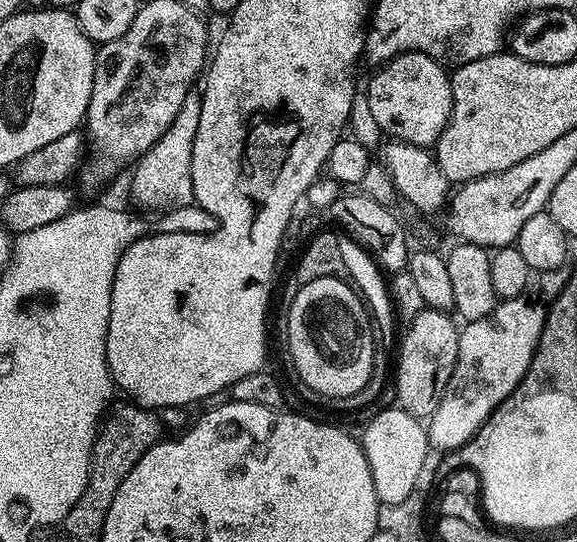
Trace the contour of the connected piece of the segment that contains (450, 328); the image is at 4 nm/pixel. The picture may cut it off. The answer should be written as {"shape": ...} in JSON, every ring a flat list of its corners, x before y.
{"shape":[[423,309,415,319,409,320,410,332,403,337,402,344,400,339,396,347,397,406,421,420,429,417,436,409,436,405,440,405,448,381,452,377,452,369,456,365,460,327,453,318,450,318,447,312]]}

